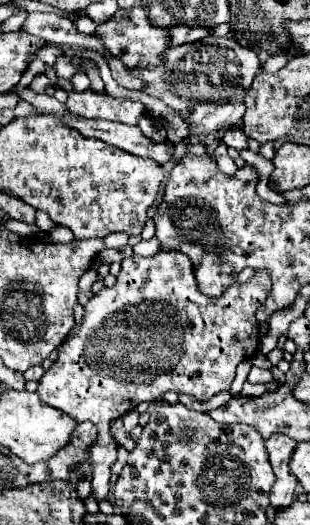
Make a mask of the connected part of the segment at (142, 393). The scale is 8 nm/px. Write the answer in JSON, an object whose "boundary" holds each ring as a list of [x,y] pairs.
{"boundary":[[[160,250],[154,256],[130,256],[122,260],[122,270],[112,288],[102,288],[84,306],[82,326],[74,336],[58,346],[58,358],[38,382],[38,396],[52,408],[66,412],[76,422],[92,422],[98,428],[96,442],[88,448],[92,470],[92,496],[100,502],[108,498],[110,468],[116,462],[116,442],[110,436],[110,422],[122,418],[142,402],[160,402],[166,392],[190,394],[196,400],[230,390],[236,366],[252,358],[260,346],[260,324],[256,310],[270,292],[268,272],[256,272],[246,284],[224,288],[222,296],[212,298],[200,292],[194,278],[194,264],[178,250]]]}

